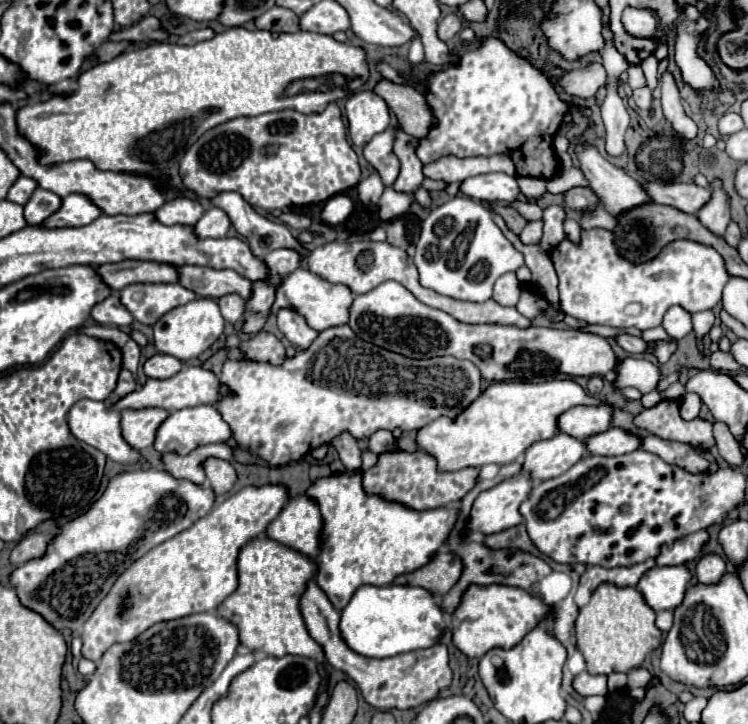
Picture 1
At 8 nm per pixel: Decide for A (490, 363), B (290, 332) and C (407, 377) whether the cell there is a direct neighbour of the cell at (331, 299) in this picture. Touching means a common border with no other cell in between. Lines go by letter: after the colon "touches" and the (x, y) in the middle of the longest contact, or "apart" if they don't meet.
A: touches (349, 309)
B: touches (301, 315)
C: touches (333, 327)

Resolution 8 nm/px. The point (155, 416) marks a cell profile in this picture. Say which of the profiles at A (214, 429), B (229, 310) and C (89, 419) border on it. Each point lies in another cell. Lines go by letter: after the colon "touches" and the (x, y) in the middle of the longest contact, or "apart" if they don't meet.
A: touches (157, 429)
B: apart
C: touches (123, 437)

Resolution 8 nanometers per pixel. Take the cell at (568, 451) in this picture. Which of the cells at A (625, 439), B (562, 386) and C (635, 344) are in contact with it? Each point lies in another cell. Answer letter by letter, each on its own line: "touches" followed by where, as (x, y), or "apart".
A: touches (585, 447)
B: touches (538, 441)
C: apart

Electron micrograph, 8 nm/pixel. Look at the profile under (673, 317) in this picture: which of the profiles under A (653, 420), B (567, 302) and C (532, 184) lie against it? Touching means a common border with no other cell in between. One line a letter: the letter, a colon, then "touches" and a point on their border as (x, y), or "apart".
A: apart
B: touches (674, 305)
C: apart

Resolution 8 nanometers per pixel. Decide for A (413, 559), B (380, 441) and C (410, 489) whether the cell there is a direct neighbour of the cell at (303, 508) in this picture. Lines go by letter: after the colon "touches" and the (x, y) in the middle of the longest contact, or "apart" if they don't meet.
A: touches (321, 522)
B: apart
C: apart

